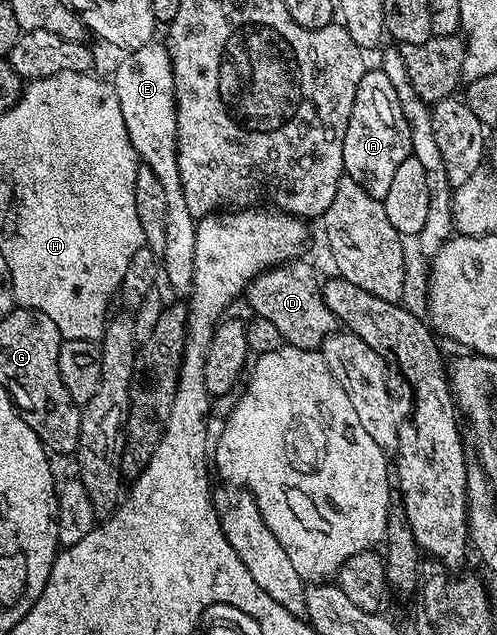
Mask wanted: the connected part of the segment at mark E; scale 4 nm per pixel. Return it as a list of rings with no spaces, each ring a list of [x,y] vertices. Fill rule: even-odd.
[[[158,44],[140,46],[126,53],[117,66],[117,75],[111,85],[119,96],[119,108],[123,108],[123,124],[127,124],[133,150],[142,163],[150,166],[163,184],[167,196],[168,217],[185,220],[190,217],[187,200],[179,180],[177,163],[177,110],[173,100],[173,68],[170,55]]]

